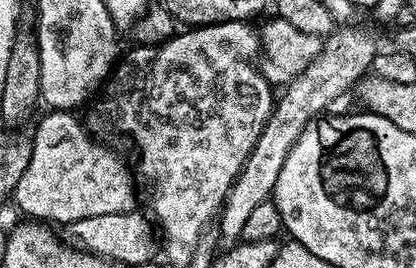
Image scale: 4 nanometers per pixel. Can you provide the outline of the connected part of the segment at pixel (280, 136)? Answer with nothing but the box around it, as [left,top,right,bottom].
[219,26,375,249]

